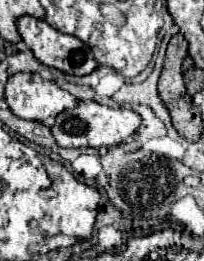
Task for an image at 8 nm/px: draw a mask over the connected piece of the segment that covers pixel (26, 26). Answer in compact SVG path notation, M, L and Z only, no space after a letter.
M22 16L18 20L18 32L22 36L22 42L34 52L36 60L40 60L44 66L58 68L58 70L62 70L66 74L76 74L76 76L90 74L98 66L92 50L82 40L78 40L76 36L70 36L70 34L64 34L64 32L52 28L46 20L38 20L34 16Z

